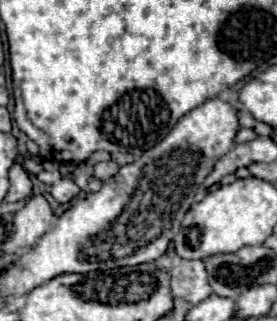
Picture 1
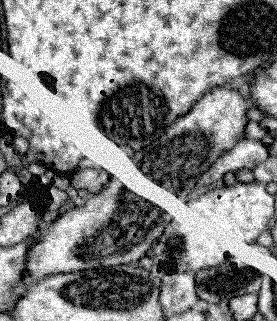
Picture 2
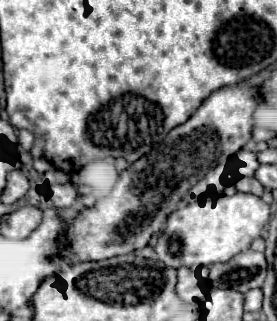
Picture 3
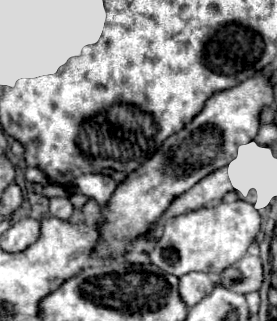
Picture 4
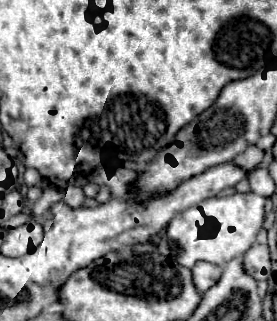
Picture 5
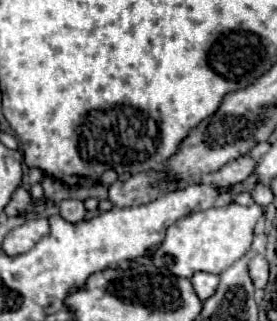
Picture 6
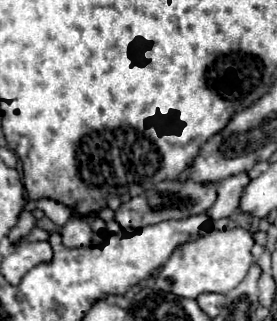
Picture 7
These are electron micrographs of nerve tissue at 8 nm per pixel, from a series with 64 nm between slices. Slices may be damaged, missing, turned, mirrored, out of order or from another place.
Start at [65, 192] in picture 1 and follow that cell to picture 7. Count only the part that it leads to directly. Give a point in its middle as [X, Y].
[76, 234]

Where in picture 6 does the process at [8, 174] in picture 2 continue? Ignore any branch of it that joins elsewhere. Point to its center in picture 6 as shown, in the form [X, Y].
[21, 199]

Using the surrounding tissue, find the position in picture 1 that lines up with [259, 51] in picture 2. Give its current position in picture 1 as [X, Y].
[257, 59]

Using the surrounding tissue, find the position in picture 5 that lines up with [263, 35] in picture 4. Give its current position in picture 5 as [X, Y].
[275, 24]

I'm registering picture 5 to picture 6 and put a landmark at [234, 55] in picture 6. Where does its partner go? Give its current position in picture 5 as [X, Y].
[238, 47]

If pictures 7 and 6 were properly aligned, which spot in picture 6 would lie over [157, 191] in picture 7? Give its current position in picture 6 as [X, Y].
[155, 173]

